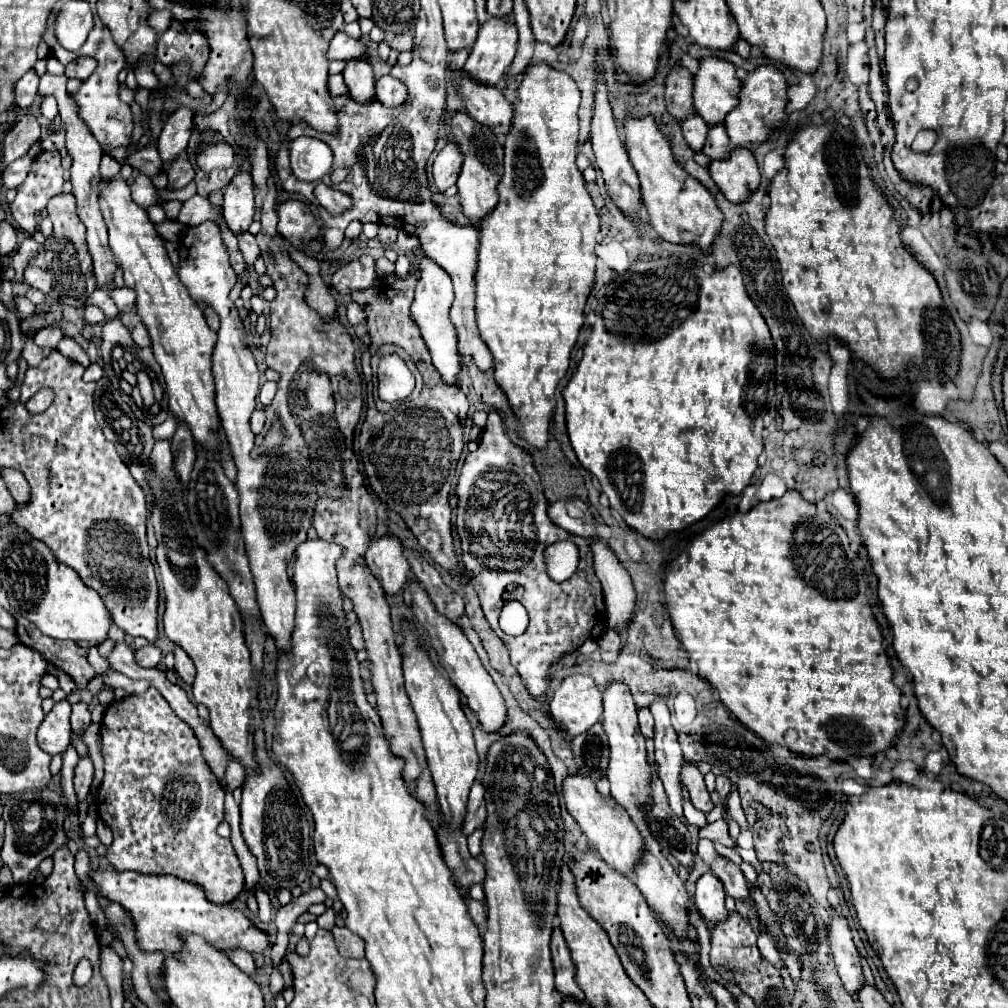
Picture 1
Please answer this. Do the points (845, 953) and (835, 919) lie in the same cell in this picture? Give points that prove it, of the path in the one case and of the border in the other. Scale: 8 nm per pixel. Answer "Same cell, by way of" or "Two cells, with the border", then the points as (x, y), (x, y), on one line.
Same cell, by way of (840, 936)

